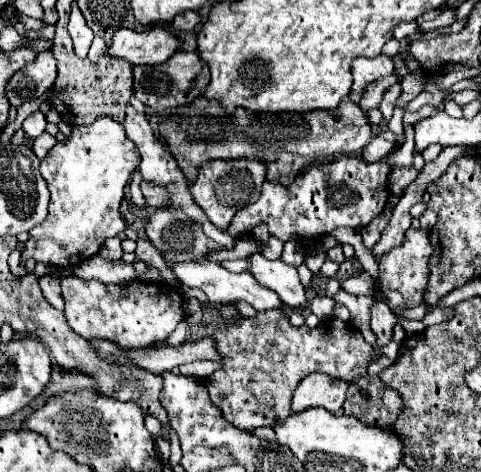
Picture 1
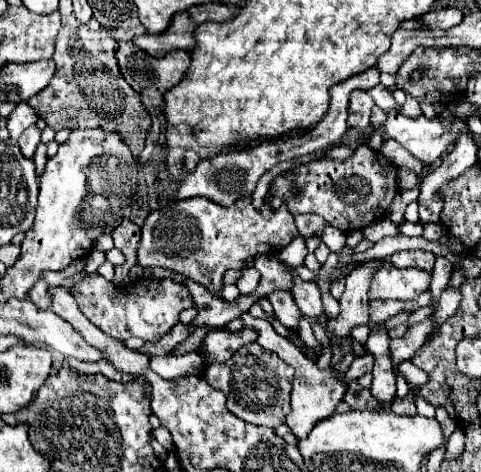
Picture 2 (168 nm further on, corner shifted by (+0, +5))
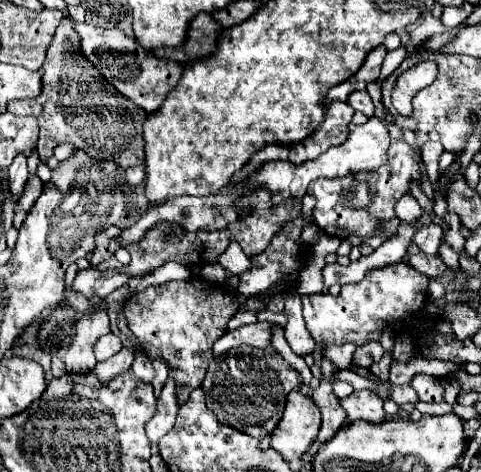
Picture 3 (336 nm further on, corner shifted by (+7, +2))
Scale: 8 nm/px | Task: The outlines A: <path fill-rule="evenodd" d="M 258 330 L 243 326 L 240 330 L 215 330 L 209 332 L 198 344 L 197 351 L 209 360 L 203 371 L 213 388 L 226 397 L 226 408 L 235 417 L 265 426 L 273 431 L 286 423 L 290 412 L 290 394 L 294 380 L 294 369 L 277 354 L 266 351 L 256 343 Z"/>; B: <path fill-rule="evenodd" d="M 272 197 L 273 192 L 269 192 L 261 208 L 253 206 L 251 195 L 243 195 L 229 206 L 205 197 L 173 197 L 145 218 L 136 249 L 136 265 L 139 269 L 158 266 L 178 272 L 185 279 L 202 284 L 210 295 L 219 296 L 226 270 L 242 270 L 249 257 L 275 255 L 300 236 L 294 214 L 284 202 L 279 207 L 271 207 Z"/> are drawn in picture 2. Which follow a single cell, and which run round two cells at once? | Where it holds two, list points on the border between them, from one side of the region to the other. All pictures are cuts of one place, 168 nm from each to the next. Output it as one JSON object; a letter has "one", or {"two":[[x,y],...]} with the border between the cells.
{"A":{"two":[[255,342],[242,345],[225,361],[209,362]]},"B":"one"}

